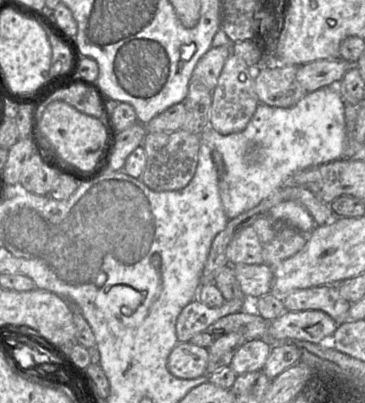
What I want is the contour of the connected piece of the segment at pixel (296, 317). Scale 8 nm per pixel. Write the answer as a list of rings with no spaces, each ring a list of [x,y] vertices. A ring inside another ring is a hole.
[[[321,310],[285,311],[269,321],[269,334],[277,340],[300,339],[318,344],[336,329],[335,320]]]

